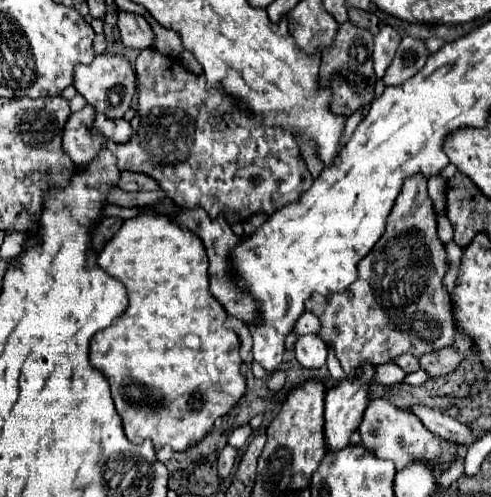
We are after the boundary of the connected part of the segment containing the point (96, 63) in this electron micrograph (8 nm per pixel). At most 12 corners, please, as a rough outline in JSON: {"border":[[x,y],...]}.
{"border":[[125,57],[75,67],[73,87],[97,113],[121,119],[137,89]]}

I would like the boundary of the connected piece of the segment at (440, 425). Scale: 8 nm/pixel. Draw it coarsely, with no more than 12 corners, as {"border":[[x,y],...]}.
{"border":[[417,403],[413,413],[431,433],[467,447],[475,441],[467,425],[439,409]]}

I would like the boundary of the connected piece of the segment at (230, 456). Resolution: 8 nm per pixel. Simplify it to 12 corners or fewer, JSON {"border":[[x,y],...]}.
{"border":[[227,445],[217,459],[219,479],[225,481],[237,457],[237,449]]}

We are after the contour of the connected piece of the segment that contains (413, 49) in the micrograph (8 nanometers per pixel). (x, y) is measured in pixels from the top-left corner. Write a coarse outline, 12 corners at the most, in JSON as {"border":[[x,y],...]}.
{"border":[[403,37],[383,77],[401,85],[425,65],[429,51],[421,39]]}

